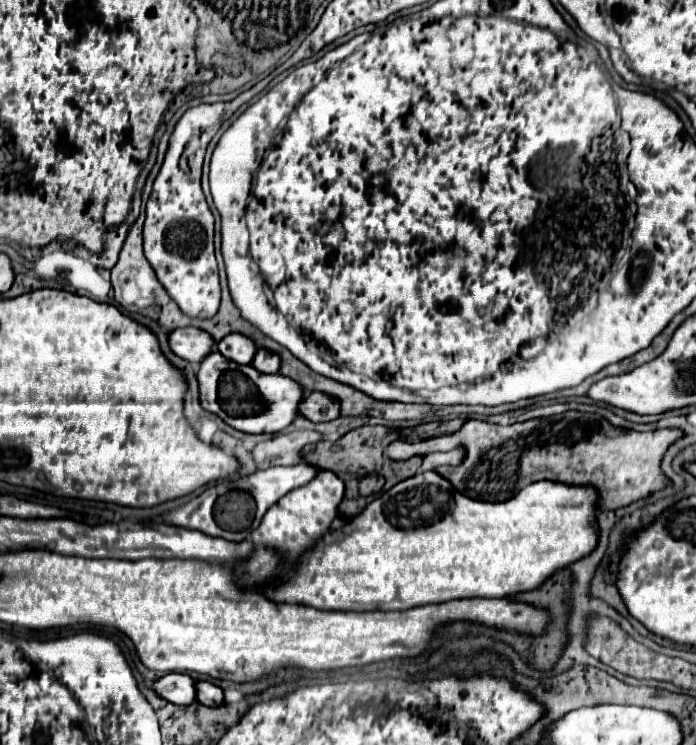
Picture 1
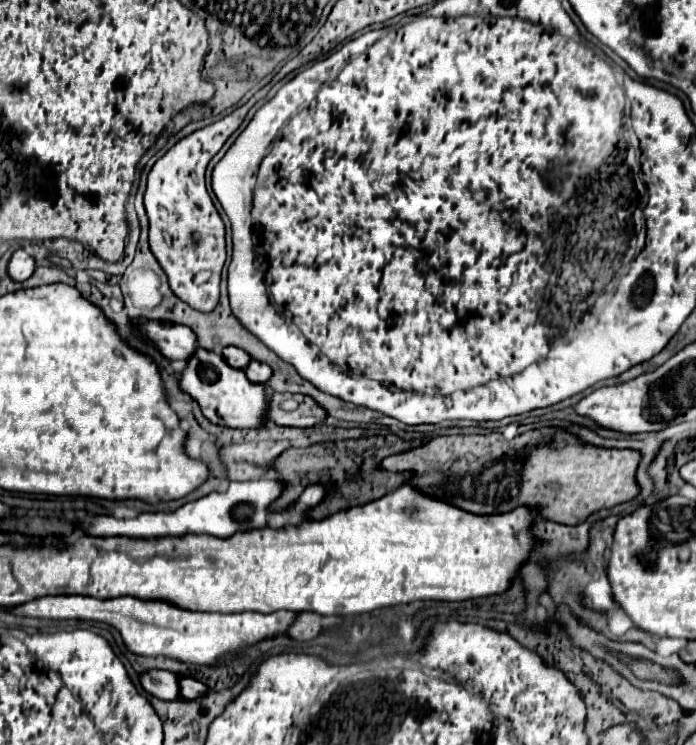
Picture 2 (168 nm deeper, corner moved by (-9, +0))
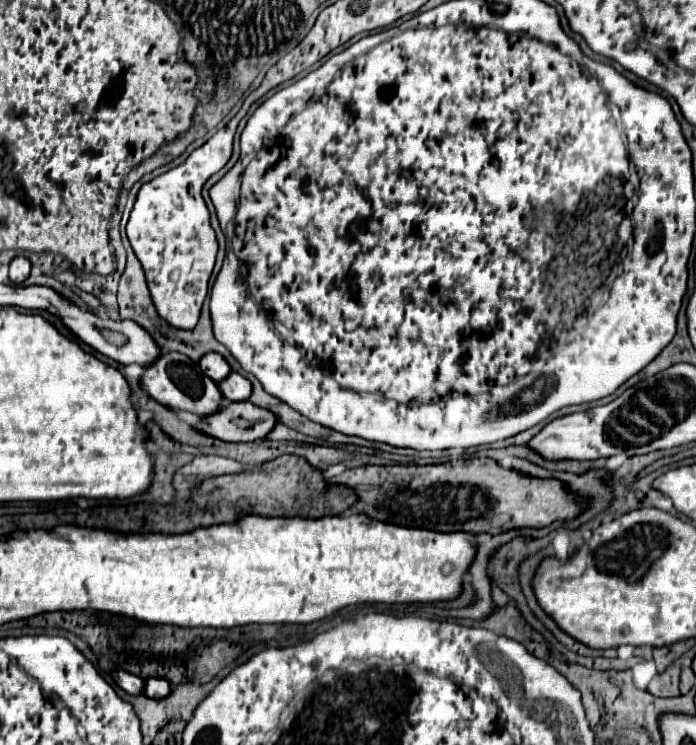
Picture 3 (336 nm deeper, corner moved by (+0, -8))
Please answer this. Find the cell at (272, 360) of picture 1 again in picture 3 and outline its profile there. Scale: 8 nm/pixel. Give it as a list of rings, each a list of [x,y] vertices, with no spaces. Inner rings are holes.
[[[231,372],[221,384],[219,384],[219,390],[223,390],[223,396],[231,402],[241,402],[241,400],[247,400],[251,396],[251,390],[253,390],[253,384],[243,378],[241,374],[237,372]]]

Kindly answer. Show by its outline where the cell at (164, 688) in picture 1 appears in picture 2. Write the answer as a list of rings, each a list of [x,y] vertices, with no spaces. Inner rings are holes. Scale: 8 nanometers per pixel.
[[[150,670],[140,676],[142,688],[160,698],[160,700],[176,700],[180,698],[178,694],[178,674],[168,672],[168,670]]]

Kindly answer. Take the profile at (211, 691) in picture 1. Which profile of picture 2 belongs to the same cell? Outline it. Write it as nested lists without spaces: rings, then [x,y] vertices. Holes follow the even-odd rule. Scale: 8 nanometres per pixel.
[[[180,676],[180,698],[186,698],[186,700],[194,700],[198,698],[200,694],[206,694],[206,686],[194,678],[188,678],[188,676]]]

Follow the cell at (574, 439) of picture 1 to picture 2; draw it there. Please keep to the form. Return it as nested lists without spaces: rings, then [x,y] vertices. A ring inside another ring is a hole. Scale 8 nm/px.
[[[536,428],[516,436],[512,442],[506,442],[500,432],[492,432],[486,436],[442,436],[426,442],[424,446],[388,456],[380,462],[380,470],[394,472],[412,472],[412,478],[406,482],[428,494],[432,498],[440,498],[456,508],[478,516],[502,514],[520,506],[532,508],[540,518],[576,526],[584,522],[592,512],[600,508],[612,508],[616,504],[632,500],[640,488],[634,480],[636,468],[640,462],[640,454],[634,450],[604,450],[594,446],[582,446],[574,436],[558,430],[558,428]]]

